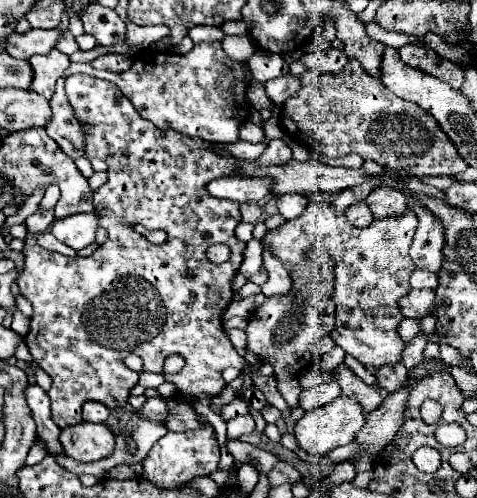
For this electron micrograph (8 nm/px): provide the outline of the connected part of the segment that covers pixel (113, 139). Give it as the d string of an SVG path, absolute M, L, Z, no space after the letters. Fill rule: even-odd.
M73 74L65 80L65 92L79 122L87 124L85 158L101 158L109 166L109 180L95 190L93 196L99 226L107 230L109 238L87 258L69 258L41 246L23 248L25 270L17 284L35 312L25 344L29 346L33 360L51 376L51 390L47 392L51 398L51 418L59 428L79 424L81 406L89 400L101 402L107 408L123 408L131 388L139 382L139 372L125 366L125 358L131 352L143 358L143 372L162 374L165 381L173 382L178 394L181 390L187 396L199 392L217 396L225 386L221 376L223 370L229 366L243 370L247 366L247 360L235 352L221 324L223 310L231 304L233 296L231 280L243 262L245 242L237 240L233 234L241 220L241 204L219 200L207 192L211 180L231 176L235 158L223 160L223 156L215 156L211 144L205 140L191 140L181 132L155 128L137 114L133 104L111 82L87 74ZM135 224L141 224L147 230L163 228L169 234L167 244L153 246L143 234L133 230ZM211 244L227 244L231 258L219 266L211 264L205 256ZM171 354L181 354L185 366L177 374L164 374L163 362Z

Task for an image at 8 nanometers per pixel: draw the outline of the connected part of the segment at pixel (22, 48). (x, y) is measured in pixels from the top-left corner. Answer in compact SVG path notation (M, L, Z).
M27 30L25 34L11 34L3 42L3 48L9 56L29 60L33 54L47 54L55 48L59 40L57 30Z

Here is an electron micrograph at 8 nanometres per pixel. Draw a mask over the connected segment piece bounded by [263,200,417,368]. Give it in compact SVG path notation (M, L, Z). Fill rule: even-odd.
M323 200L311 202L303 216L289 220L279 230L267 232L263 242L275 252L287 270L293 270L293 266L303 260L303 252L311 250L315 242L325 244L337 262L333 294L337 320L331 338L345 350L345 354L357 358L363 366L381 368L383 364L401 362L401 352L407 346L397 334L397 326L403 320L397 300L411 288L409 276L415 270L415 264L409 256L409 246L415 228L417 216L411 210L399 218L373 220L369 228L355 228L347 224L345 214L337 214L335 208Z

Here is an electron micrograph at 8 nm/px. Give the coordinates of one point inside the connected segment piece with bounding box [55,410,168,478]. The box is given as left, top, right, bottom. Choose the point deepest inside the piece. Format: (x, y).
(145, 432)

